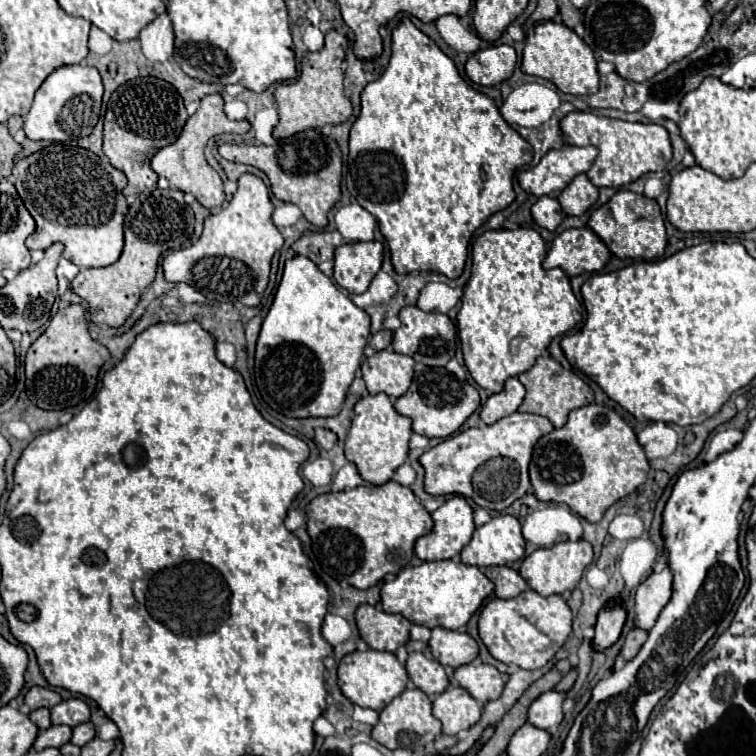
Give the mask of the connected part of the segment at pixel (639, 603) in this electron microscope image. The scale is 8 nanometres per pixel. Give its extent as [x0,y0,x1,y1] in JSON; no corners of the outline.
[636,566,672,630]

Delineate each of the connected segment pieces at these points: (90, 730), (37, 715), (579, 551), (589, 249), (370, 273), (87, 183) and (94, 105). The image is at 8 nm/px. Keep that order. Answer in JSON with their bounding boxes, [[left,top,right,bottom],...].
[[72,722,96,746],[30,708,50,730],[520,540,592,596],[544,228,610,276],[334,240,384,294],[16,142,128,268],[24,66,102,140]]

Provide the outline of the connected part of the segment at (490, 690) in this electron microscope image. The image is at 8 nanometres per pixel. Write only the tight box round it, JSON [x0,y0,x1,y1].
[454,664,504,702]

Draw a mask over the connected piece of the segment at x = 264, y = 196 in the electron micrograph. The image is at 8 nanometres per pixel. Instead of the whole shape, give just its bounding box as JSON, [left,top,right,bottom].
[162,174,284,306]

